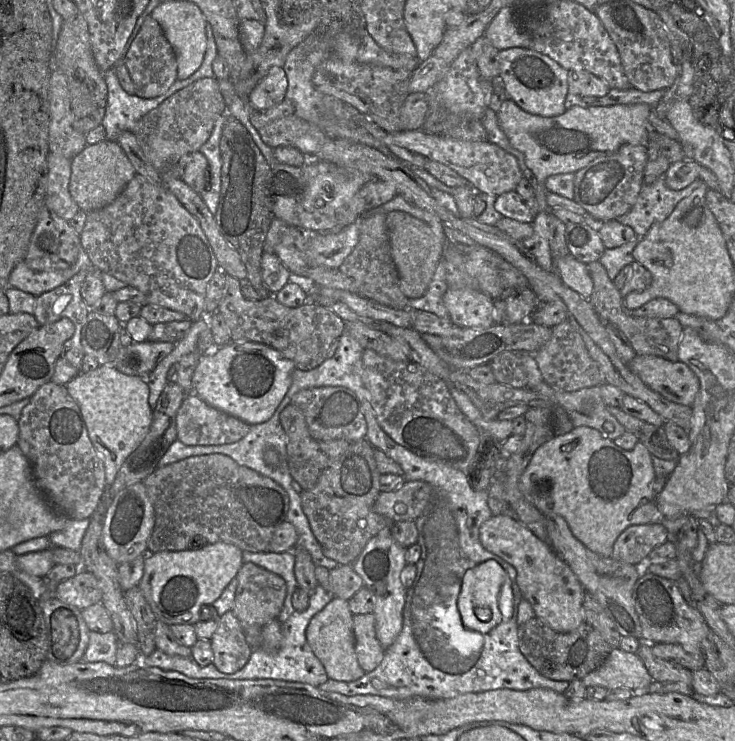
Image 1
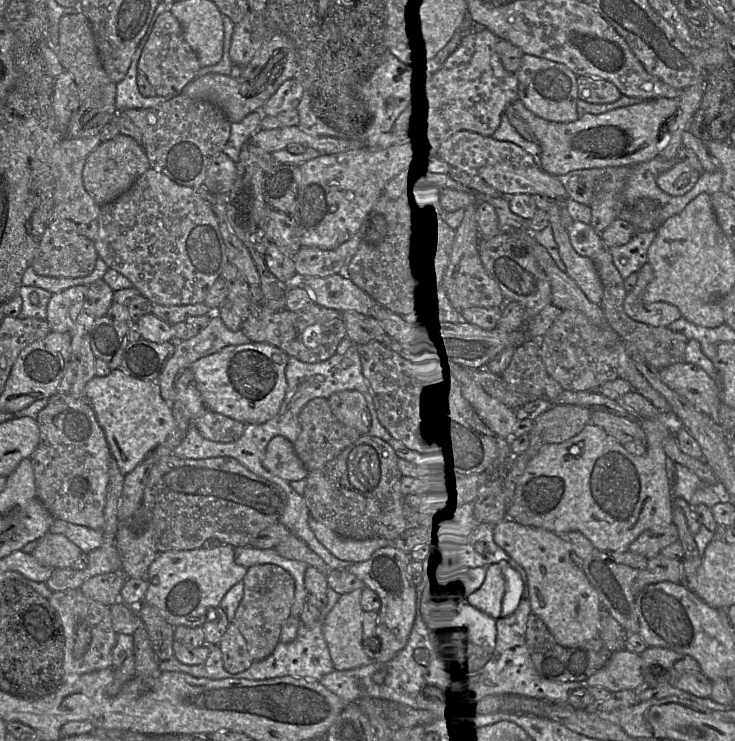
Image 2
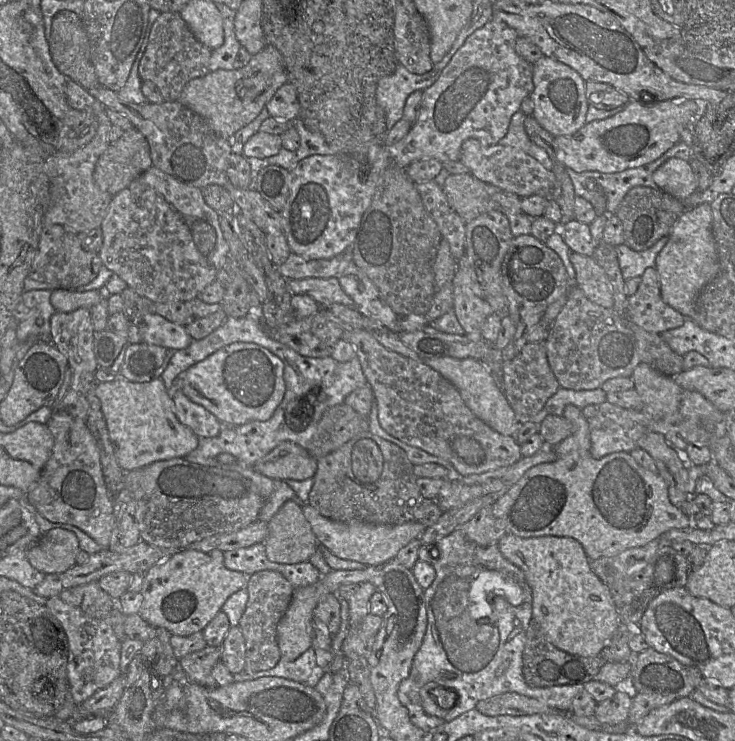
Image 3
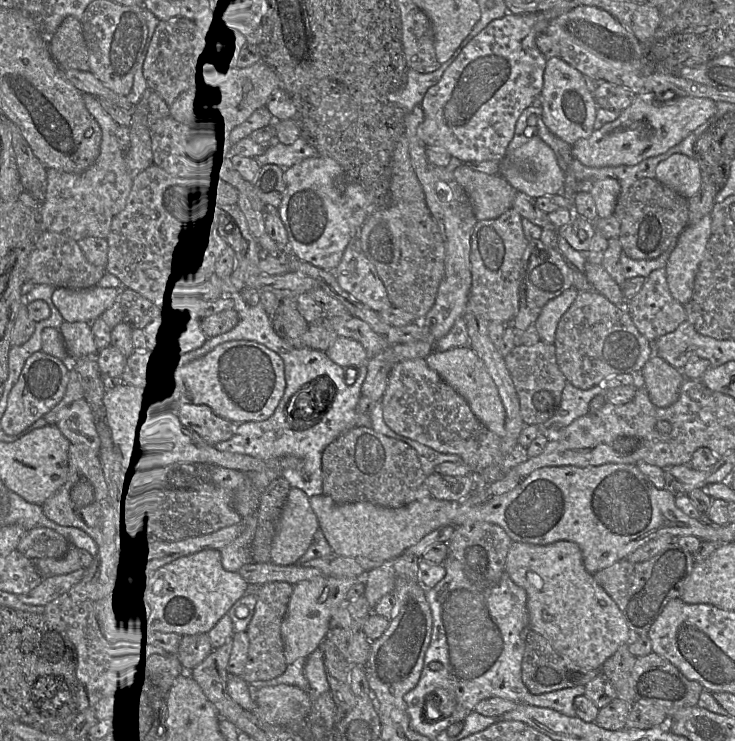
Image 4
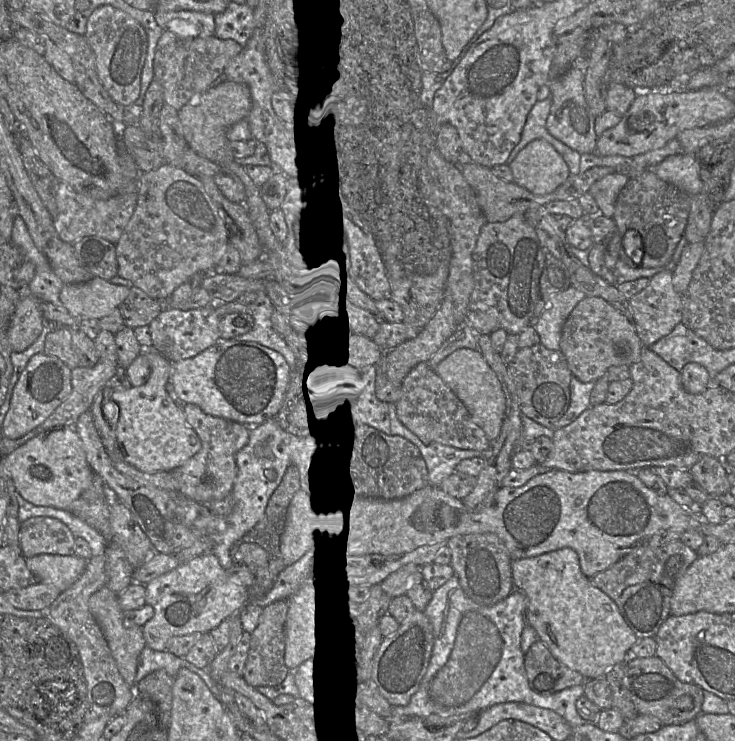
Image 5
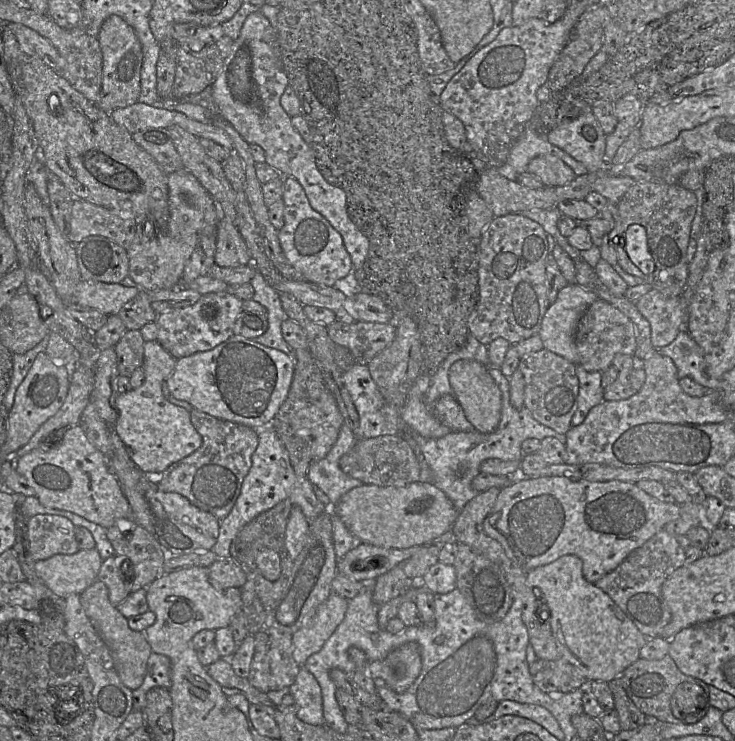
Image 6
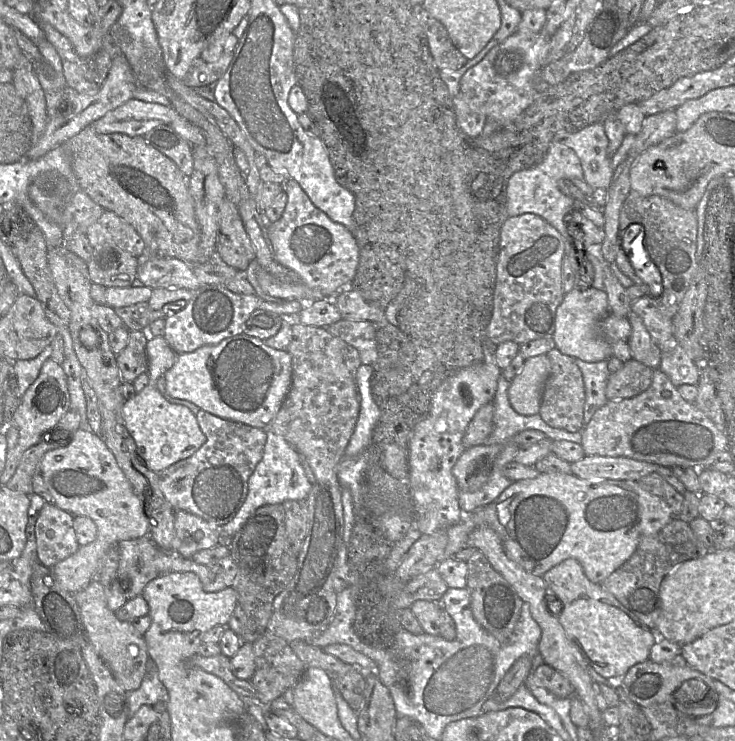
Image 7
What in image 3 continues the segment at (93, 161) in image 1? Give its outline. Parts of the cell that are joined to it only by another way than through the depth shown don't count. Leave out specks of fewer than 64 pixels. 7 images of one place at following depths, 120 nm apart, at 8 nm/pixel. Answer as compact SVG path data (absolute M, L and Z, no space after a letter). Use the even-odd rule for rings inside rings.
M132 128L110 143L98 158L94 166L94 182L101 190L115 196L151 165L146 138Z

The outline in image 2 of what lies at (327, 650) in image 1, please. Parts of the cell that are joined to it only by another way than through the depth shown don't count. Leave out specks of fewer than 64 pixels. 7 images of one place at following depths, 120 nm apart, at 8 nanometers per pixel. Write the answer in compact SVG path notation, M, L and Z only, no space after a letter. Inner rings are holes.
M362 589L340 596L339 600L322 620L322 632L328 645L335 670L349 670L372 662L363 648L363 614L361 607Z

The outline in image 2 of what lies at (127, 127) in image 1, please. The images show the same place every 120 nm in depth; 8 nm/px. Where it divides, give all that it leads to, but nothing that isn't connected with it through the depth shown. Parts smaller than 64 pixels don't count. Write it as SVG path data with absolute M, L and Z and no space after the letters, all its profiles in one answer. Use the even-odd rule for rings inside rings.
M138 48L131 60L126 76L116 84L115 106L117 113L128 109L146 109L157 106L173 97L144 97L137 87L138 60L143 48Z

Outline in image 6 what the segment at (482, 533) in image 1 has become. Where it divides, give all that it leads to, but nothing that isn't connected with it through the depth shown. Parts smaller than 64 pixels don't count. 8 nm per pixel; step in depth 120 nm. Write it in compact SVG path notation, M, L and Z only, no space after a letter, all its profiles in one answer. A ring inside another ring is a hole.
M564 555L557 560L543 566L534 568L526 572L526 582L529 587L534 590L536 599L539 602L545 603L550 610L549 623L551 627L552 635L555 639L558 652L561 659L567 663L575 666L581 671L582 676L587 678L590 682L604 681L610 682L617 676L621 675L623 671L632 663L640 659L640 649L646 644L648 638L646 638L636 627L636 625L625 615L625 613L615 604L615 602L606 594L603 590L598 588L595 584L588 582L582 572L582 560L576 555Z

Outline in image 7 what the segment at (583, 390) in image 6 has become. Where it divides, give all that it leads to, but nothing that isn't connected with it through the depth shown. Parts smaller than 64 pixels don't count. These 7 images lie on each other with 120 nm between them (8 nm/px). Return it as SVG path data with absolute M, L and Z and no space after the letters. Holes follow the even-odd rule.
M575 359L575 364L583 378L585 391L583 426L586 426L593 414L608 402L605 390L610 373L606 360L591 363Z

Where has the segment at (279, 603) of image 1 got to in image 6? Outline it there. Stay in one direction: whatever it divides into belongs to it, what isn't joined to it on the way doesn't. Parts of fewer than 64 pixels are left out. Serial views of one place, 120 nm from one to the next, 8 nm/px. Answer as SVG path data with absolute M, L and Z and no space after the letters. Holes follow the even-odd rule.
M267 630L268 643L264 650L255 651L248 682L261 692L281 690L294 683L300 666L292 656L292 635Z

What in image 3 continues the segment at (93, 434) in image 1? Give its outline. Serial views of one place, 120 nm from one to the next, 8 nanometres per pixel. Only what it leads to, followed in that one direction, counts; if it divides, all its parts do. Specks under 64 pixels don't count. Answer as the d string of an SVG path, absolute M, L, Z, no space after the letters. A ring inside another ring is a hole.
M119 374L112 381L96 382L94 390L101 402L116 459L124 472L156 461L184 458L197 448L198 436L177 419L171 393L160 377L150 382L133 382Z

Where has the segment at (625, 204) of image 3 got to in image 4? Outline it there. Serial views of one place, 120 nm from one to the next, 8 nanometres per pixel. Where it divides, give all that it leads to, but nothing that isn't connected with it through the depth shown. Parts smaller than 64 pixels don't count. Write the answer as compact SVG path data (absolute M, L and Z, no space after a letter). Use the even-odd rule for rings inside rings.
M656 178L635 181L626 193L621 193L614 216L620 223L619 242L625 254L634 260L659 257L688 226L688 199Z

